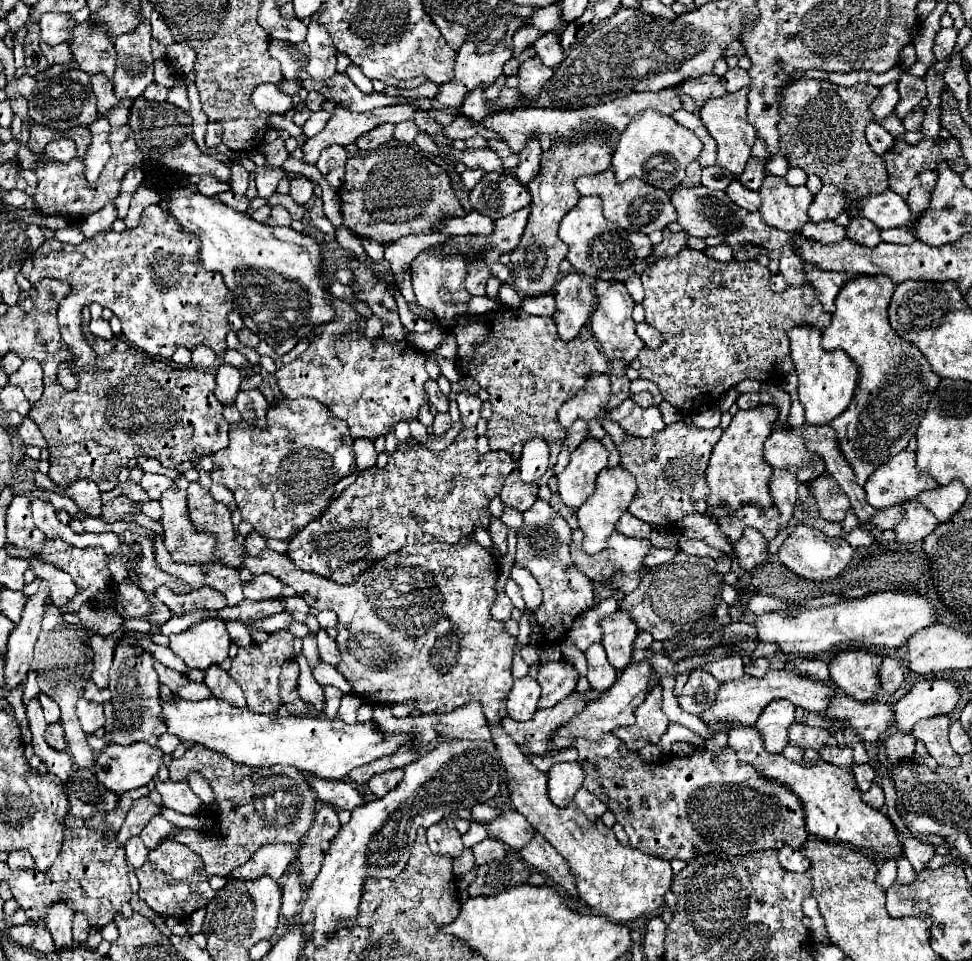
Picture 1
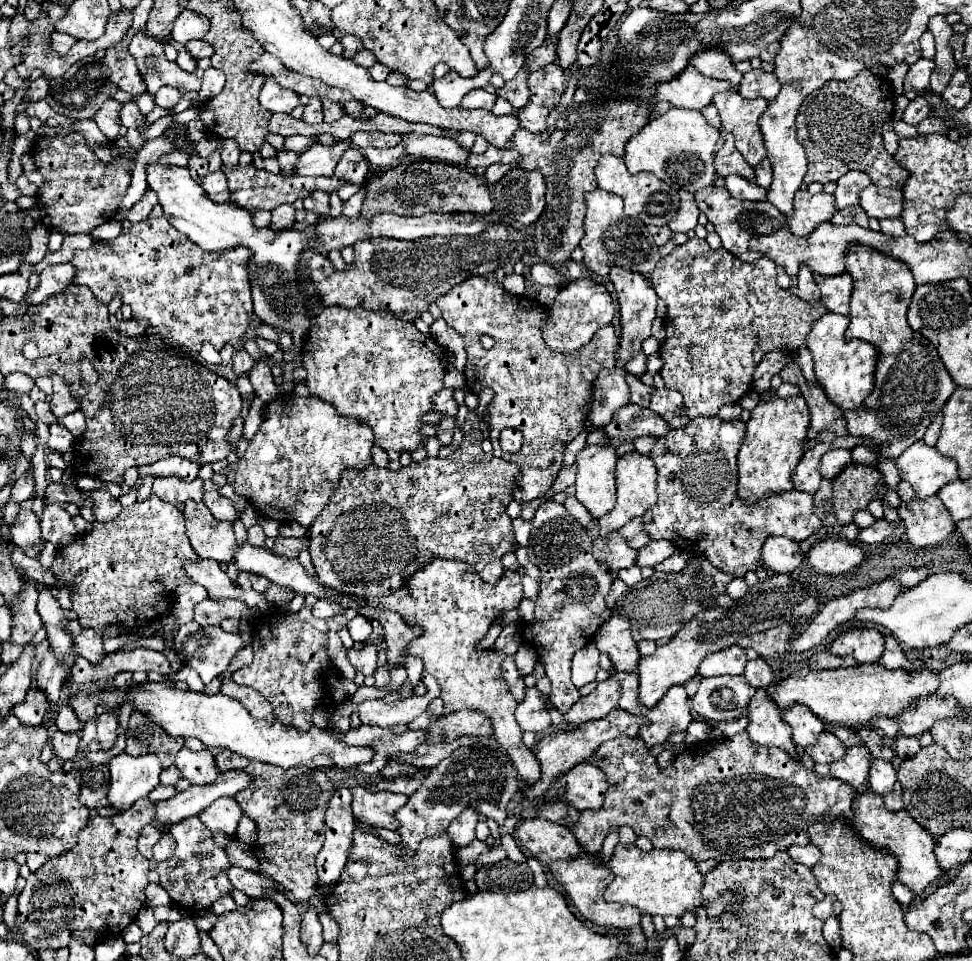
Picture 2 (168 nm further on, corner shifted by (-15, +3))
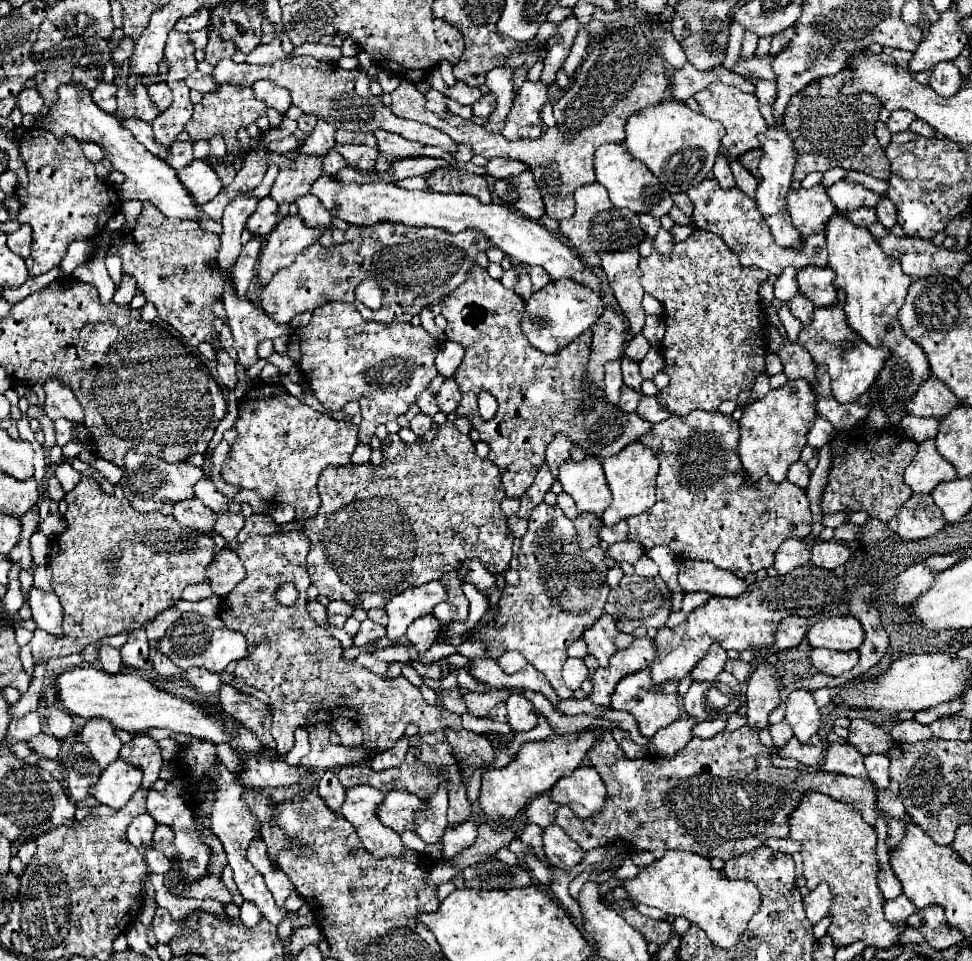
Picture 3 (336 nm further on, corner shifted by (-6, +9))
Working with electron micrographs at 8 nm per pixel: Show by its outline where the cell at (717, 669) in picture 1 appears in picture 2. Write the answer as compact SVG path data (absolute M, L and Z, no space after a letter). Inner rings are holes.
M739 645L721 649L717 653L709 653L701 665L699 665L699 675L701 677L715 677L715 675L743 675L745 671L745 649Z

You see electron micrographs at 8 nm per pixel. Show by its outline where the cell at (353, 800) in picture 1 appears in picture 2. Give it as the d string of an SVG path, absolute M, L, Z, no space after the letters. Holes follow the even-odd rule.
M351 787L353 793L353 815L359 823L385 827L395 831L399 823L395 823L393 813L405 805L407 795L391 793L391 791L369 791L367 787Z

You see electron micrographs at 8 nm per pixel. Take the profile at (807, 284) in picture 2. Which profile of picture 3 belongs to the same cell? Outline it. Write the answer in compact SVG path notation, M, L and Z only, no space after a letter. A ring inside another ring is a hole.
M798 293L792 301L790 301L790 311L796 319L800 319L802 325L808 325L812 321L812 311L814 311L814 305L808 301L808 299L802 299L802 295Z

